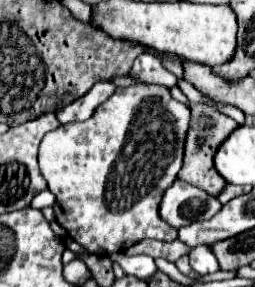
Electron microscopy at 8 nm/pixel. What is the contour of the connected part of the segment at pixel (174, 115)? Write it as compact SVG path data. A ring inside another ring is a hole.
M132 84L128 88L116 88L116 92L96 108L92 118L60 126L44 136L38 162L42 176L48 182L48 190L56 196L56 220L68 232L68 236L84 246L86 252L96 256L122 252L144 238L178 238L178 232L160 218L158 204L164 190L174 184L178 170L182 168L188 122L188 106L174 100L166 86Z

